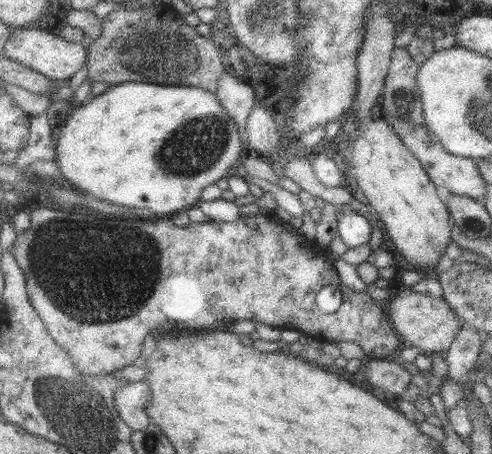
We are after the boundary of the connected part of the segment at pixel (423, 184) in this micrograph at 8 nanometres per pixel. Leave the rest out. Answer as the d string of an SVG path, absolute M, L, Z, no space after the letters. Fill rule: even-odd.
M382 117L364 124L356 131L354 140L350 144L353 164L350 176L356 178L370 209L380 216L394 246L417 270L426 273L427 268L439 267L451 242L452 219L420 161L404 146L391 123Z

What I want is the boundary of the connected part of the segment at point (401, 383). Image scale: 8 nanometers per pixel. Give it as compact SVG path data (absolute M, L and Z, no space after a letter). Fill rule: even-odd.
M370 358L364 362L361 370L368 382L380 394L388 391L400 395L408 389L412 382L412 374L391 358Z

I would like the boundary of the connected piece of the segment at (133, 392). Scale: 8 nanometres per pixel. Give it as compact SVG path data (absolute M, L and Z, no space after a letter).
M143 381L128 383L115 392L115 402L118 404L119 414L132 431L144 431L151 423L146 414L145 406L151 399L150 387Z

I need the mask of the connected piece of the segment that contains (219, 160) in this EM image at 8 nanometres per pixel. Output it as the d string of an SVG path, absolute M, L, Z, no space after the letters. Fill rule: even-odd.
M136 81L111 85L107 91L87 100L84 105L74 109L66 123L59 127L58 139L55 160L60 165L65 178L70 180L71 187L78 192L80 190L86 192L93 202L107 201L109 204L120 205L122 208L147 208L153 212L154 217L173 217L181 211L187 211L189 208L197 206L201 201L203 188L218 182L222 177L227 177L234 164L240 159L242 149L247 144L246 135L242 135L242 132L238 130L238 125L228 117L228 113L220 105L216 93L208 92L206 89L197 86L170 86Z

